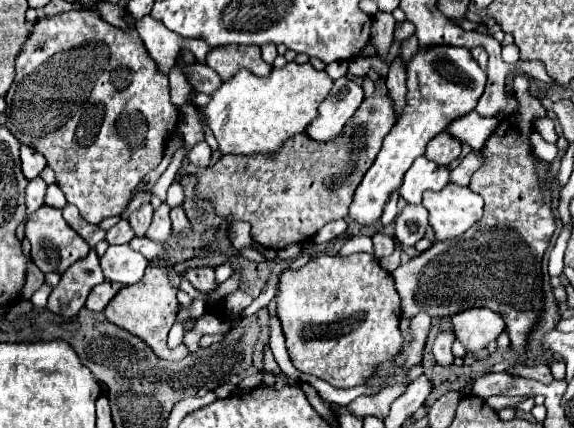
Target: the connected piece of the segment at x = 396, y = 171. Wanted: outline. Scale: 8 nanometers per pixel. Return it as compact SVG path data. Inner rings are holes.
M439 45L439 47L427 47L417 49L413 59L407 63L407 99L403 113L399 115L393 129L383 139L383 147L365 173L363 181L359 183L353 203L349 207L349 217L359 225L373 225L381 219L381 213L385 205L389 203L389 197L399 191L403 183L405 171L411 167L413 159L421 157L425 153L427 143L445 131L453 119L459 115L467 115L475 109L483 87L485 87L487 75L485 71L473 61L469 49L465 47L453 47L453 45Z

